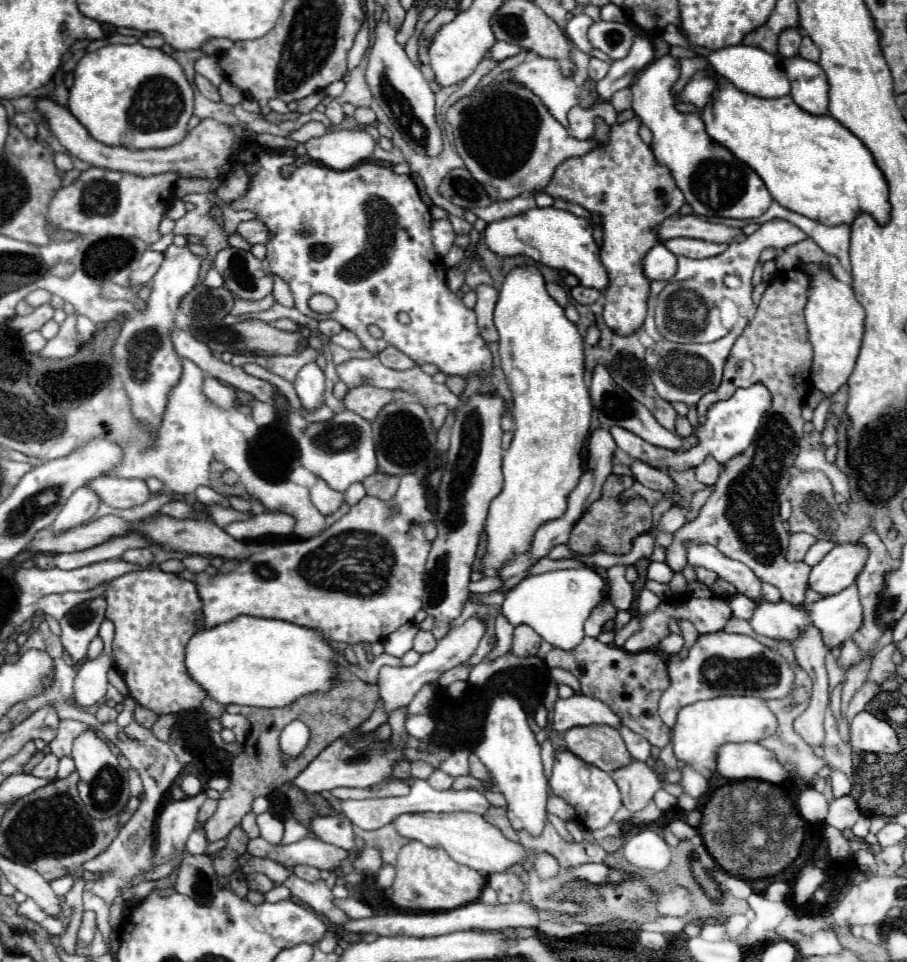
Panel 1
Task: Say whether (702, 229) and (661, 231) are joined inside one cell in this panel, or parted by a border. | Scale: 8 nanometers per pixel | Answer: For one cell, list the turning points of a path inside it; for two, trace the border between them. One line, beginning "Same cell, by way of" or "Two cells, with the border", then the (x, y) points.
Same cell, by way of (678, 230)

